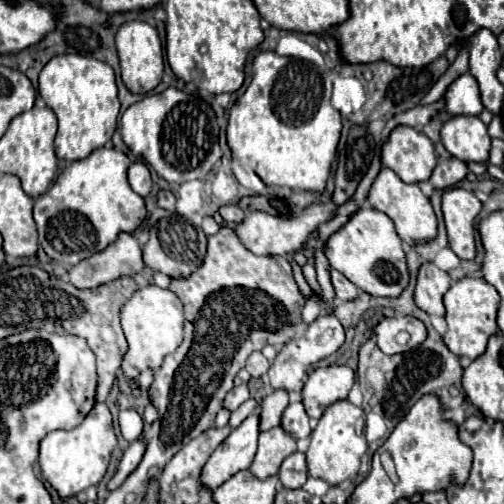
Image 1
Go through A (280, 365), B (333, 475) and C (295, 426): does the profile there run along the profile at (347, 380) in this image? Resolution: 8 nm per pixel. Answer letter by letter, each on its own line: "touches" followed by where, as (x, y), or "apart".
A: touches (304, 381)
B: touches (326, 408)
C: touches (305, 410)

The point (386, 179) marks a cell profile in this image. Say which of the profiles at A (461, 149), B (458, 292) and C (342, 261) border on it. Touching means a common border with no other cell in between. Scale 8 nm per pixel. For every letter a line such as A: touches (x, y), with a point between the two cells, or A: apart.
A: apart
B: apart
C: touches (389, 218)

